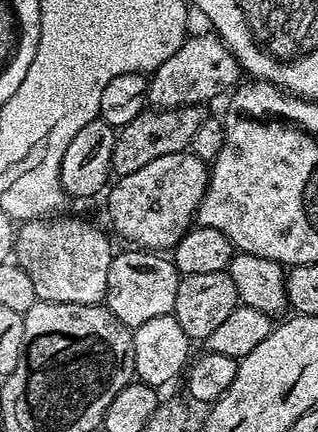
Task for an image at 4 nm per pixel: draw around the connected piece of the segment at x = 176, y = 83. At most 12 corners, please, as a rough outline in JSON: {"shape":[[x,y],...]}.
{"shape":[[216,33],[152,72],[154,108],[205,105],[243,72]]}

